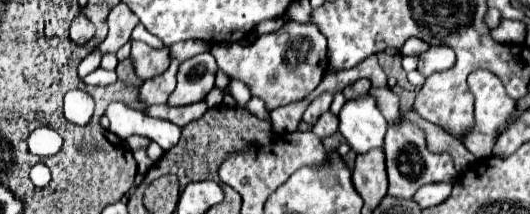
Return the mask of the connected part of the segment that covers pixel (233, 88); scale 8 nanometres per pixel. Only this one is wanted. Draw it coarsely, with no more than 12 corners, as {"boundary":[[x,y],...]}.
{"boundary":[[230,79],[224,93],[232,95],[240,107],[252,97],[242,81]]}

